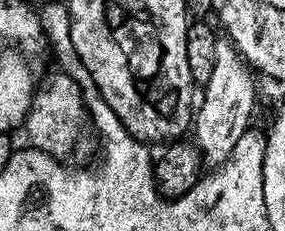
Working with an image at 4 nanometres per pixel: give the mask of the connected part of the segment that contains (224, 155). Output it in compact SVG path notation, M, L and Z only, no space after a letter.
M221 41L217 47L215 69L212 70L211 79L203 86L205 96L202 99L200 96L195 122L191 127L192 134L197 134L195 142L201 151L201 162L209 169L220 169L228 163L235 145L239 145L239 137L250 130L249 118L253 115L254 76L250 68L232 43Z

